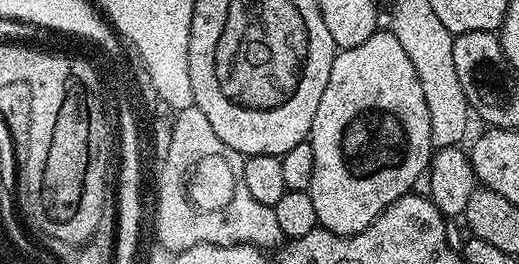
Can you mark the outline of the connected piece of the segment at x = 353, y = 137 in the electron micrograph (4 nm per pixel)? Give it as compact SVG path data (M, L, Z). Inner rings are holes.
M377 29L370 38L362 41L362 45L354 45L354 49L337 50L334 65L330 65L330 81L326 81L322 101L318 101L318 113L314 113L310 142L314 149L314 177L307 192L314 201L314 213L318 213L319 226L336 235L357 235L362 229L369 227L394 201L398 201L398 197L409 194L419 179L421 182L425 178L434 154L430 133L430 109L426 109L426 93L422 93L422 81L418 81L418 73L414 73L410 57L406 57L402 45L398 45L398 37L394 37L391 30Z

